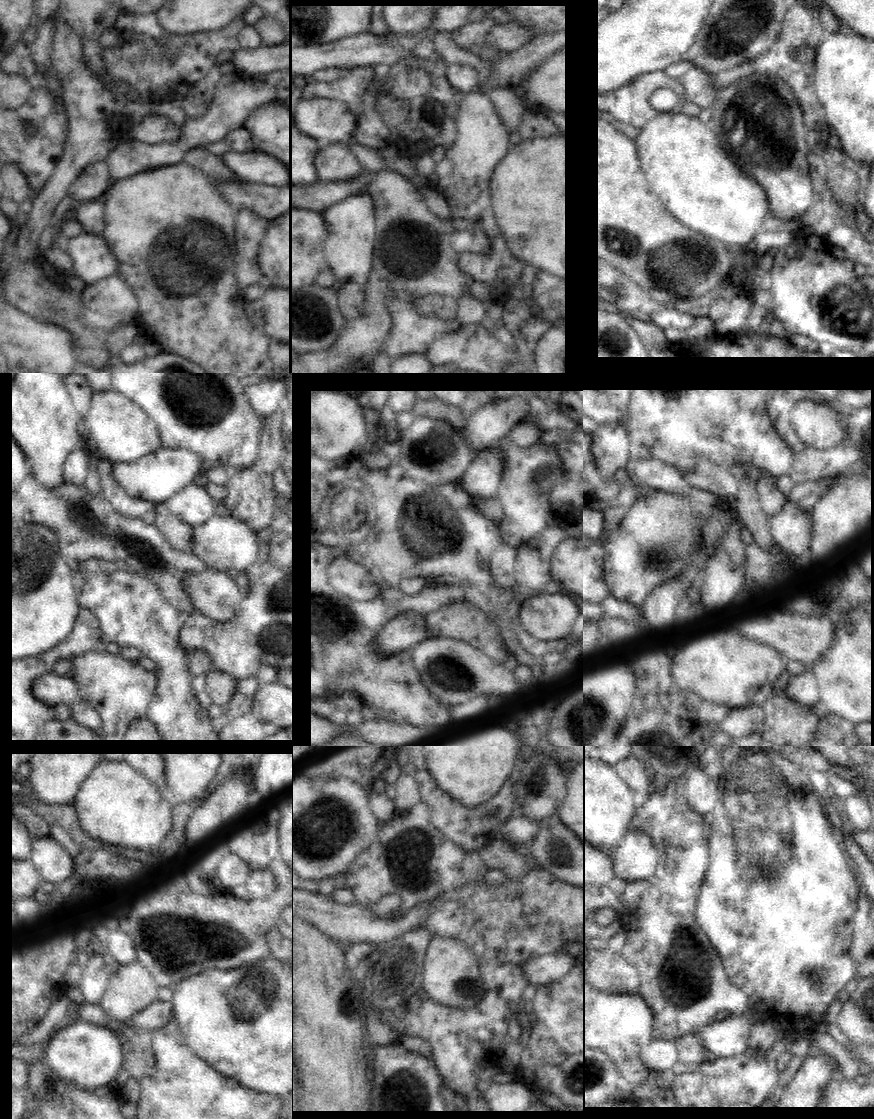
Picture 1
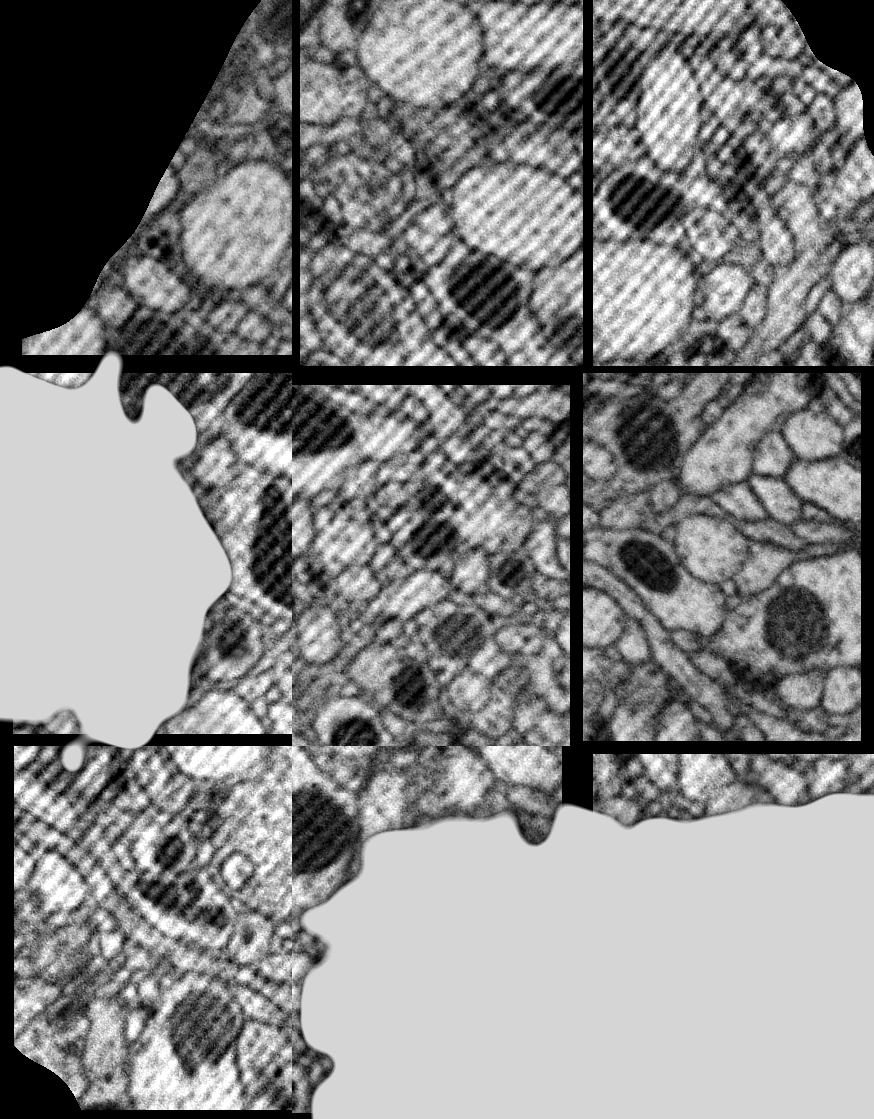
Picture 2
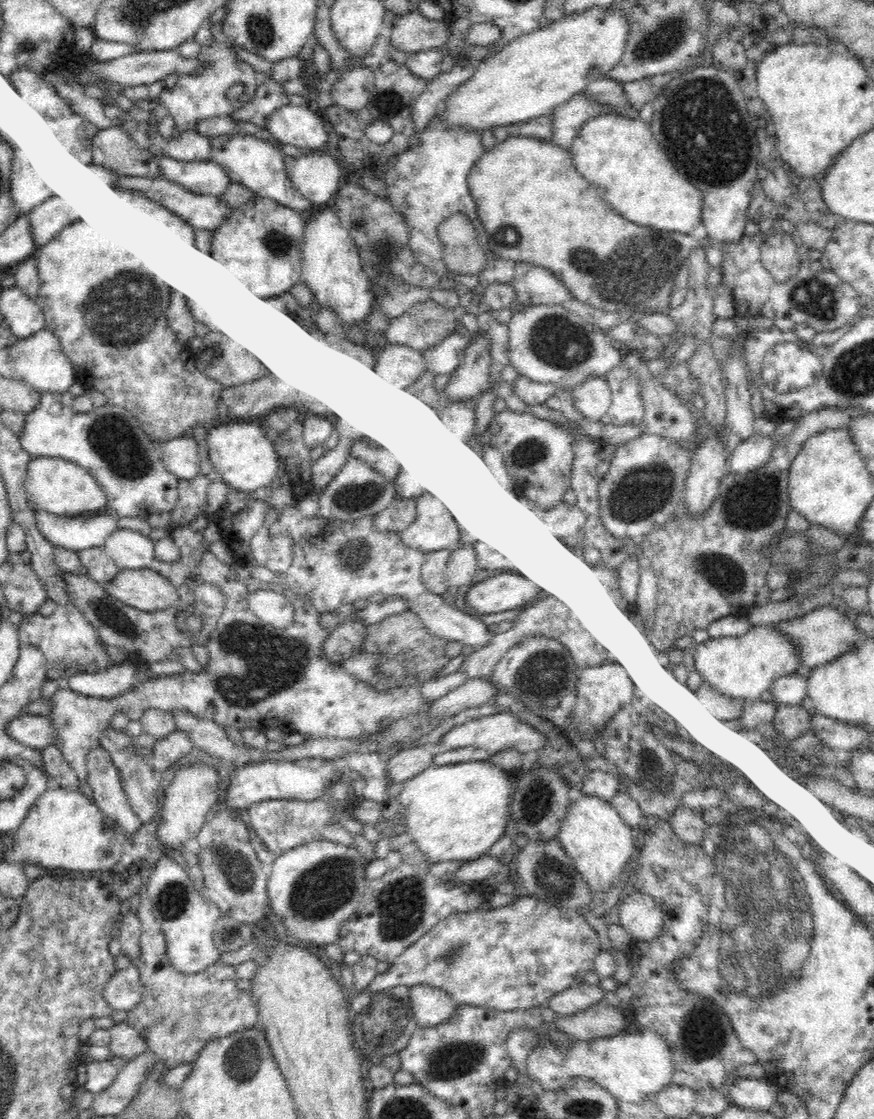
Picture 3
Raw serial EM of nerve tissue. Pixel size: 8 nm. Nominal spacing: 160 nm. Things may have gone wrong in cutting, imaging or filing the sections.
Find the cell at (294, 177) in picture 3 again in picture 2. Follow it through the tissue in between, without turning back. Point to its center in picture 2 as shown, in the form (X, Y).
(772, 456)

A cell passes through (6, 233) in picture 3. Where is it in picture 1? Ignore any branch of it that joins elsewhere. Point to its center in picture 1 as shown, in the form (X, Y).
(93, 183)

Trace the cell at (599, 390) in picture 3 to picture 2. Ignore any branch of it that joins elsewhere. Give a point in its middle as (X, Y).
(358, 480)

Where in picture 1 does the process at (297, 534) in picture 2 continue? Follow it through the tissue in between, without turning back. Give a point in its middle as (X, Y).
(651, 546)

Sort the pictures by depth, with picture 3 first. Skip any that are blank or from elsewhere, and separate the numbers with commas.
3, 1, 2

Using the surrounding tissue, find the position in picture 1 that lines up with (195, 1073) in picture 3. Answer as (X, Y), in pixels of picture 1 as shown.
(197, 1006)

